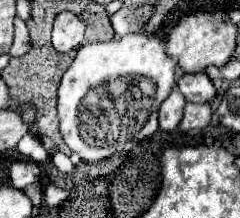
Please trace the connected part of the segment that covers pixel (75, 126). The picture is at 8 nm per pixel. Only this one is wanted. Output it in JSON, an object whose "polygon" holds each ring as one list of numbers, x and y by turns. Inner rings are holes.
{"polygon":[[136,33,122,39,112,39,104,43,88,43,78,49,76,59,64,73,58,91,58,117,60,133,66,145,80,155,84,163,96,163,110,155,126,155,140,141,152,137,158,131,158,107,168,97,176,83,176,59,168,57,164,39,156,35],[108,125,124,125,114,133,108,131]]}

